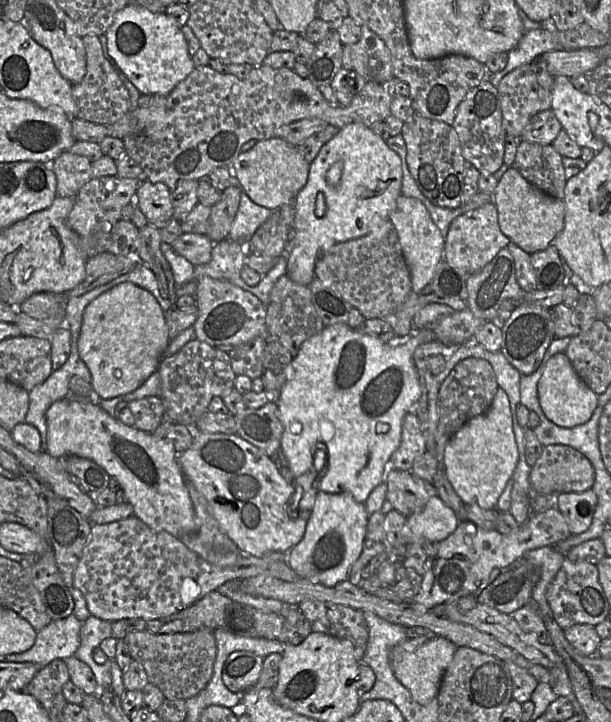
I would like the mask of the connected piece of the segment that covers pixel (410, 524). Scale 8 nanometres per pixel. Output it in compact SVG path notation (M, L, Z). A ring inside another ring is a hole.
M438 496L431 497L426 505L418 512L407 517L403 529L403 547L408 544L423 545L427 541L441 542L452 534L461 520Z

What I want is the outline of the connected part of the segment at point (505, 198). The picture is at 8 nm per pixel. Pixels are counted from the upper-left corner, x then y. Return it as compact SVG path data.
M510 167L498 181L492 194L502 233L528 254L543 251L564 227L564 199L553 198L530 184L515 168Z

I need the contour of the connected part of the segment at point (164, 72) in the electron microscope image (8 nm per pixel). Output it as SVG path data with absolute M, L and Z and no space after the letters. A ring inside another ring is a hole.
M127 4L106 32L108 54L114 65L143 95L166 96L195 68L181 27L165 12L153 13Z

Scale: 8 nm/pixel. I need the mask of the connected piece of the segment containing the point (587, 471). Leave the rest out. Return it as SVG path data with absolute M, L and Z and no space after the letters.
M562 444L544 446L542 454L532 466L530 483L535 493L556 496L559 493L583 492L592 489L595 470L589 459L577 449Z

